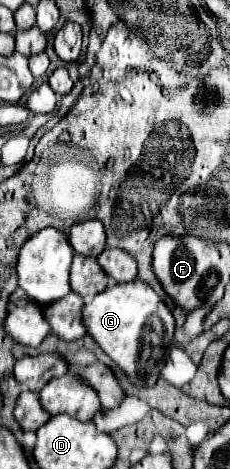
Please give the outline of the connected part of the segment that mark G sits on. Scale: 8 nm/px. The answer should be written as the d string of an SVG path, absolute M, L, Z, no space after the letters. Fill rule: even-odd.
M142 279L126 285L112 285L84 303L82 319L88 333L98 341L106 355L128 373L136 383L154 385L170 351L174 335L174 313L168 303Z

